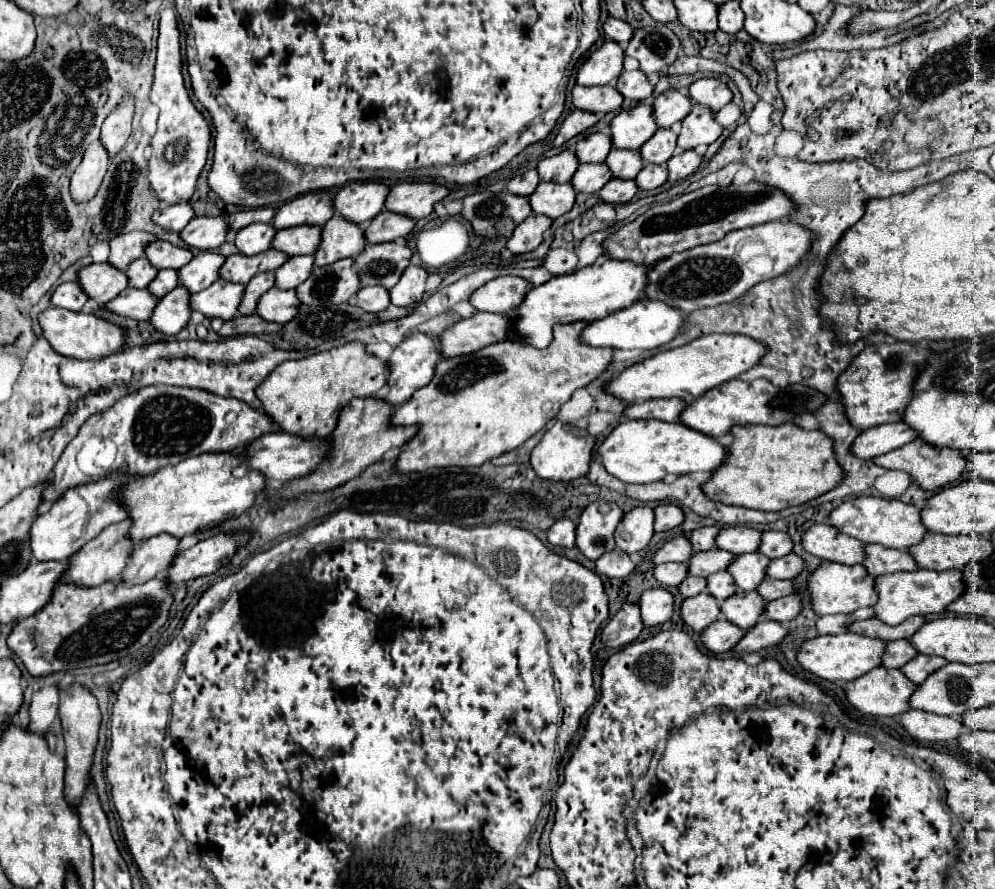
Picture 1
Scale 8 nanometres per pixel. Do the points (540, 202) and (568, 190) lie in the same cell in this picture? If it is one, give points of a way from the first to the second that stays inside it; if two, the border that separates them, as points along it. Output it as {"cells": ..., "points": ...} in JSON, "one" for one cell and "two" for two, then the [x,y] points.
{"cells":"one","points":[[539,201],[549,197]]}

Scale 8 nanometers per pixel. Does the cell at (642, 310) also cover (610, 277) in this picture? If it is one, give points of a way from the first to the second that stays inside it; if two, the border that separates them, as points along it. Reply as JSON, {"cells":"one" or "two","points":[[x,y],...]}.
{"cells":"two","points":[[608,315],[616,313],[619,309],[625,309],[625,307],[629,307],[629,305],[633,305],[633,303],[637,303],[637,301],[643,298]]}

